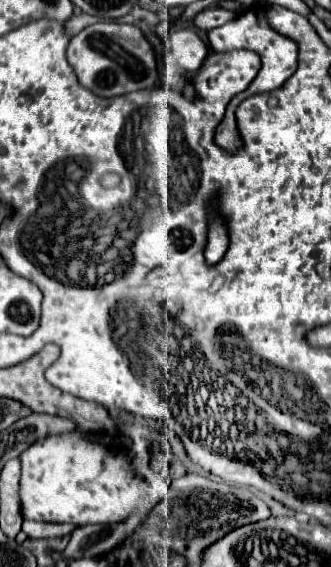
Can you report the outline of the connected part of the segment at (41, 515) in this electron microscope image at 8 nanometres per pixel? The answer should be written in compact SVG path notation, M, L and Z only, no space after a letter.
M79 431L35 443L21 455L21 467L21 513L25 519L75 525L113 523L125 519L141 497L139 489L105 489L109 481L137 481L137 469L125 453L89 443Z

